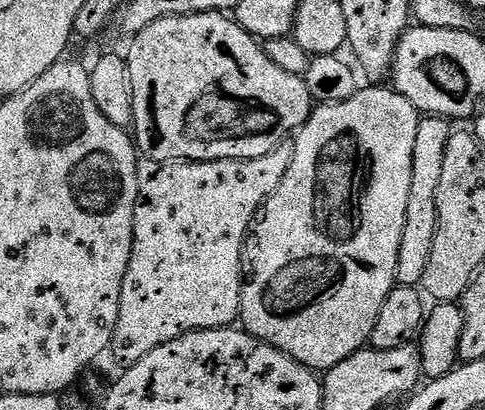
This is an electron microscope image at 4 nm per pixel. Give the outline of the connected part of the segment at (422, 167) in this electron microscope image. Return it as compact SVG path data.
M426 115L419 122L419 131L415 134L415 154L411 170L411 194L407 194L407 218L403 226L403 242L399 246L399 266L397 267L397 284L401 286L420 285L427 262L431 256L432 243L435 242L437 226L436 191L442 179L444 152L448 140L455 133L455 128L444 116Z

